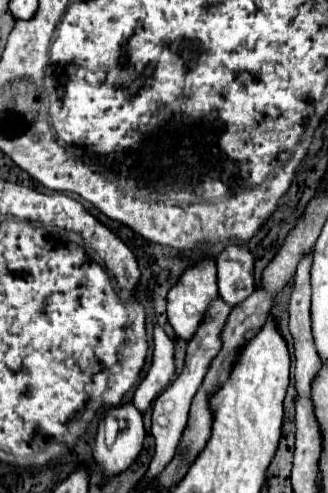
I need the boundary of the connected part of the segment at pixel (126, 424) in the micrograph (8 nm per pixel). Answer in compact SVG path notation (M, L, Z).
M133 403L113 407L111 411L119 419L117 439L111 447L107 447L103 427L99 425L99 433L95 437L95 451L93 451L95 463L101 467L105 477L113 477L125 471L137 459L145 437L143 413Z

